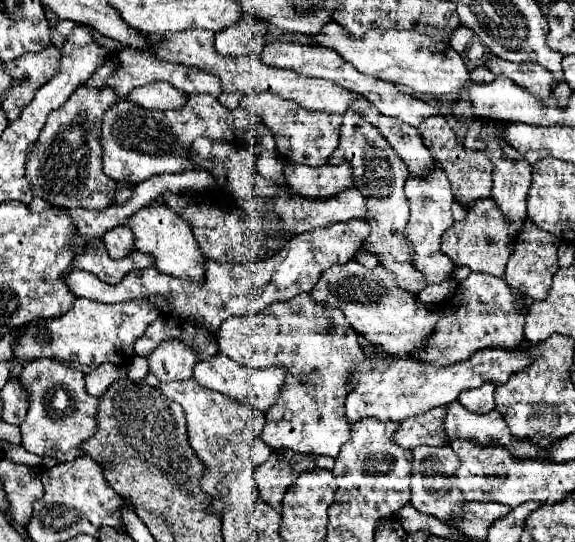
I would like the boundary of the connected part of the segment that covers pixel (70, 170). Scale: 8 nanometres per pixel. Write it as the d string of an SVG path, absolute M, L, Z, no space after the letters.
M110 86L106 88L76 88L74 96L66 100L62 108L48 114L48 120L40 132L40 140L32 146L26 162L26 180L30 182L34 196L44 198L54 206L84 206L106 208L110 204L110 188L114 180L102 170L102 144L100 128L102 118L110 106L122 98Z

